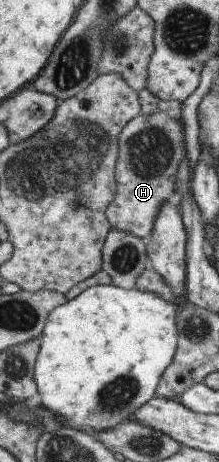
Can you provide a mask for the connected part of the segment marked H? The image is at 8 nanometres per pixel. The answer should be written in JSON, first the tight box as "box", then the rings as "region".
{"box":[106,112,186,239],"region":[[[164,112],[142,115],[124,125],[118,137],[116,161],[116,197],[106,209],[112,229],[148,239],[157,221],[161,205],[177,197],[177,173],[186,157],[181,119],[171,119]]]}

